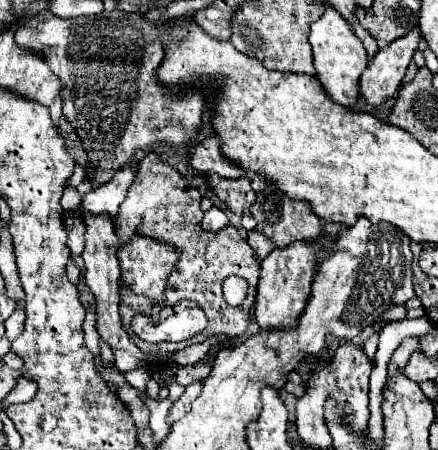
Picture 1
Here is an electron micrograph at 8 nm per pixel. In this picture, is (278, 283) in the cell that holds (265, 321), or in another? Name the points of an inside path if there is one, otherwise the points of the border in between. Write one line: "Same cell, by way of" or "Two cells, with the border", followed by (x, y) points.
Same cell, by way of (267, 315)

